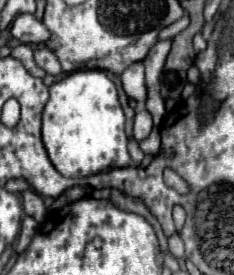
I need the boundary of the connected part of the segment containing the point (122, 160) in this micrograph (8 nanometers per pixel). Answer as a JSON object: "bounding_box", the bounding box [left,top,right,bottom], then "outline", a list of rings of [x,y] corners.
{"bounding_box":[42,70,132,178],"outline":[[[78,70],[50,86],[50,100],[42,114],[42,140],[50,162],[64,176],[84,178],[108,168],[126,168],[132,164],[126,150],[128,138],[124,132],[124,112],[118,102],[118,92],[114,82],[102,70]]]}

